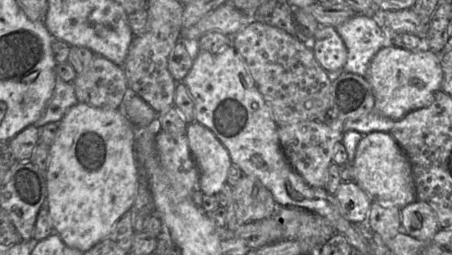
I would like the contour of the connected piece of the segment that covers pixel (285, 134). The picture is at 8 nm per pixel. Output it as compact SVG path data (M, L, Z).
M332 118L330 122L300 121L279 126L278 135L281 148L292 168L311 186L326 188L326 172L332 162L335 145L341 142L343 121Z

